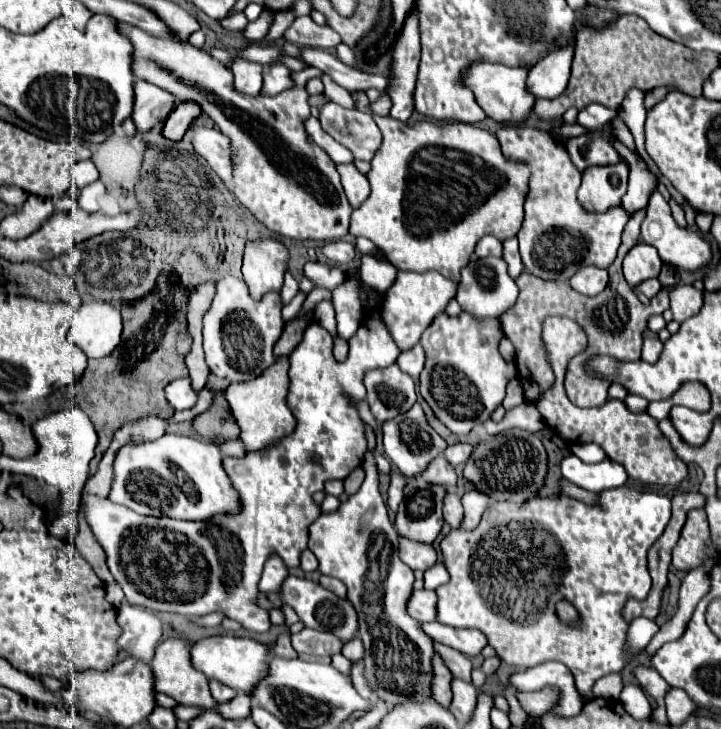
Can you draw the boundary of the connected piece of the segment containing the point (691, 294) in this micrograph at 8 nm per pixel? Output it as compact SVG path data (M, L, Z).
M675 285L669 291L671 311L677 323L683 323L687 317L695 315L703 305L703 291L697 291L693 285Z

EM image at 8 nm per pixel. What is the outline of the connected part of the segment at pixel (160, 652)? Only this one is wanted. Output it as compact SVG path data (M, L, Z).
M165 639L159 643L157 651L155 651L155 657L151 661L151 669L155 673L155 685L157 685L157 691L159 693L165 693L173 699L177 699L181 705L199 705L199 707L213 707L215 705L215 699L211 697L209 693L209 679L193 669L193 663L191 663L191 641L187 639Z

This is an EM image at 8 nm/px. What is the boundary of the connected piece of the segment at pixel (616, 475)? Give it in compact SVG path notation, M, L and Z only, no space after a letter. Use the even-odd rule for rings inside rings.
M573 453L563 459L561 471L565 479L593 493L601 493L603 489L613 489L627 481L627 473L615 461L605 459L599 465L585 465Z

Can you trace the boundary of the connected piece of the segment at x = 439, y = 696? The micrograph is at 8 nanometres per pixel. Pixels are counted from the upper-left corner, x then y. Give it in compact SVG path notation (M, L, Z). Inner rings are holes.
M435 655L431 659L433 663L433 681L431 681L431 697L433 701L437 701L443 707L449 707L451 703L451 673L449 669L443 665L443 661L439 659L439 655Z

